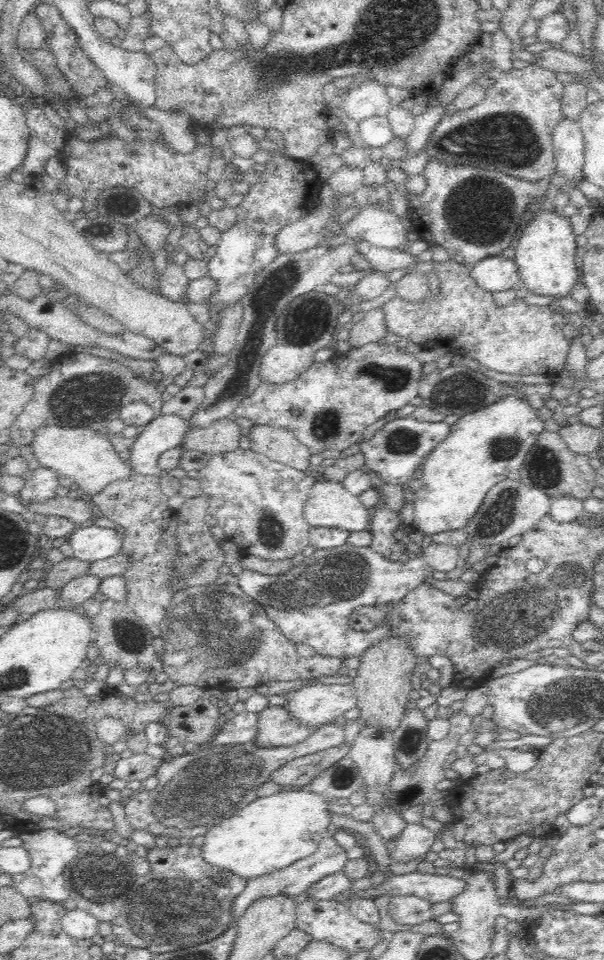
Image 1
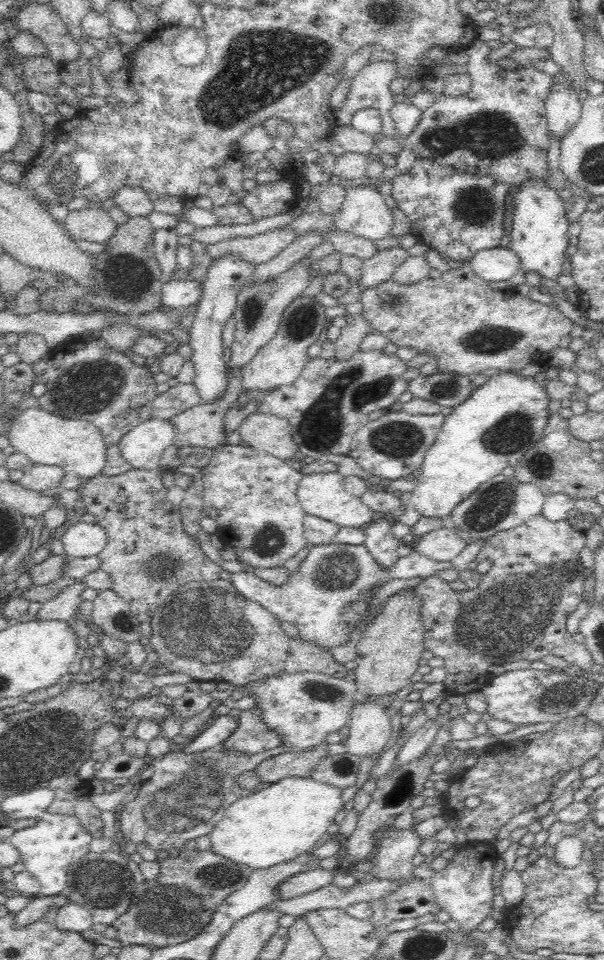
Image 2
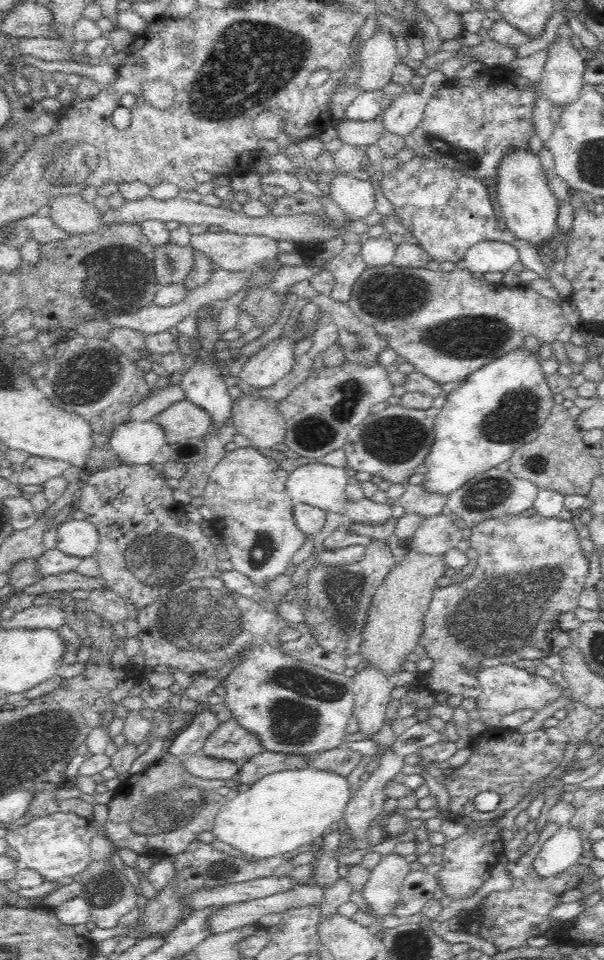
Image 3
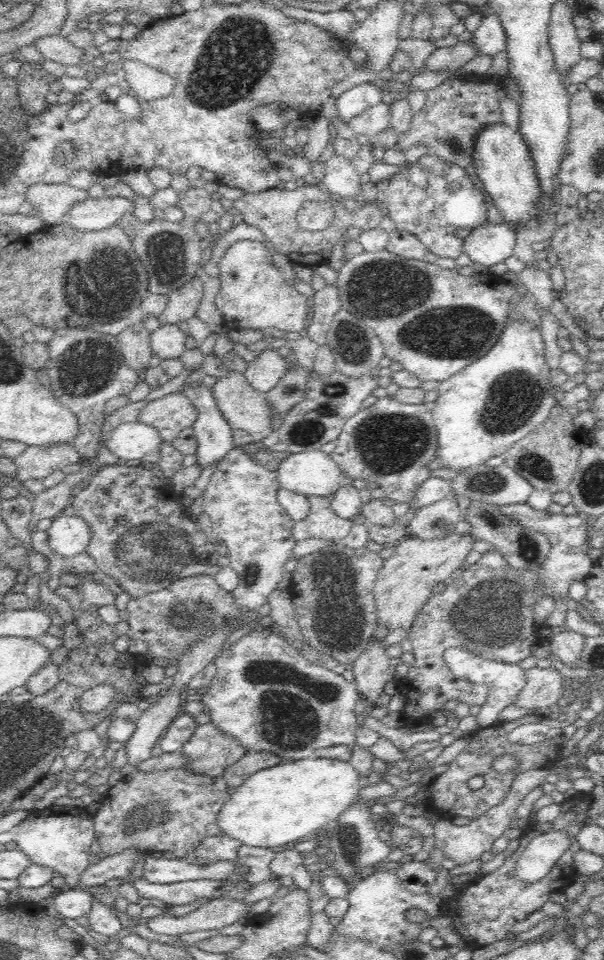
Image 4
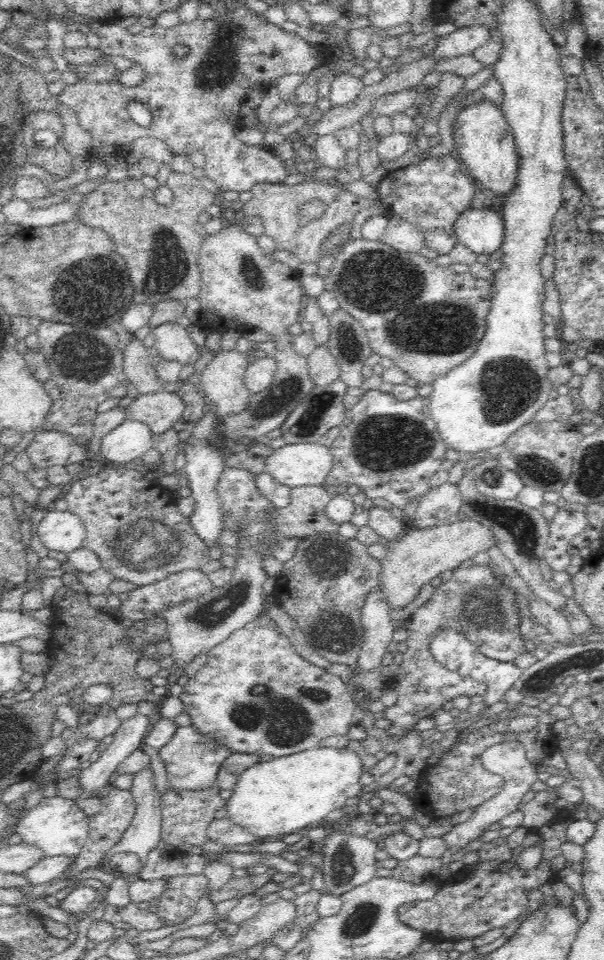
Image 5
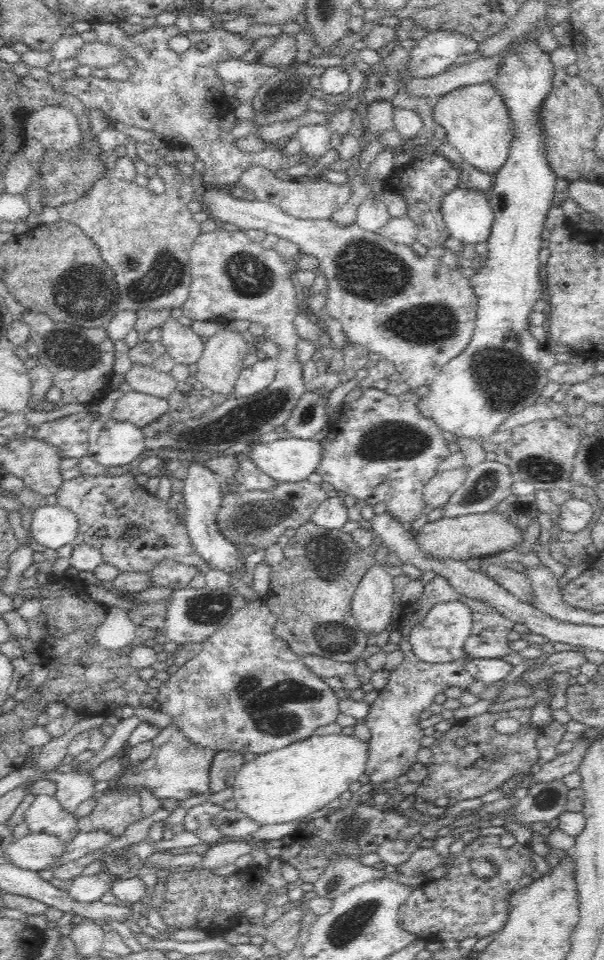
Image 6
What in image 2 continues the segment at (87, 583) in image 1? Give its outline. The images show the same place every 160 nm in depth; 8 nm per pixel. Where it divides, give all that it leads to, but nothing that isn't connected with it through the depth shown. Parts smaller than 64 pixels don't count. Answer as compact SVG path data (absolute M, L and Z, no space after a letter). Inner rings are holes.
M75 581L74 584L66 586L60 594L57 594L52 600L48 600L41 605L37 615L40 620L68 620L73 614L76 614L80 608L83 592L87 589L87 584L82 581Z

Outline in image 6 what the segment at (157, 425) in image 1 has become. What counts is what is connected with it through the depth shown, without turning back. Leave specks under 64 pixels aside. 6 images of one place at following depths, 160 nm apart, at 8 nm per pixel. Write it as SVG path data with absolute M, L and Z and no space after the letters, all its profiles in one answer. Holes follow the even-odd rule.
M108 416L108 420L93 420L89 426L89 455L94 461L108 468L109 466L126 466L134 464L144 457L146 449L144 433L141 428L129 422L114 420Z

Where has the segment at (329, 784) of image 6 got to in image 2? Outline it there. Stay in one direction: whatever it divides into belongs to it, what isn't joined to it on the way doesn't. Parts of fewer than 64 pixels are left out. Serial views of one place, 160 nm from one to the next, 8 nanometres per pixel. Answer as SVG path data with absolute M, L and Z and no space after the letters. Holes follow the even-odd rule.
M284 778L230 805L225 810L223 819L207 834L210 838L210 851L252 870L267 869L294 860L297 856L310 853L328 837L328 826L335 823L334 817L343 806L342 791L338 788L311 778Z

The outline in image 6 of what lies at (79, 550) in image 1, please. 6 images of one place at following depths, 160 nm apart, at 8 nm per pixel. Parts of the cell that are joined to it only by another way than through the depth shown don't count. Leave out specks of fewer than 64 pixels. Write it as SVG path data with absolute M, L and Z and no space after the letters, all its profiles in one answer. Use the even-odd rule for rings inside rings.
M60 505L38 507L33 513L31 542L41 550L52 548L58 550L67 544L76 544L79 522L76 515Z

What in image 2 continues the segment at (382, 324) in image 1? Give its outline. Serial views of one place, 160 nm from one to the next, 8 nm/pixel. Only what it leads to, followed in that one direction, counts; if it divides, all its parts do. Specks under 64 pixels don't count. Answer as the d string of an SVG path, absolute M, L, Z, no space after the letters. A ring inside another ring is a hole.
M354 315L350 323L341 327L341 335L334 341L336 359L350 358L361 350L362 341L374 333L372 325L359 315Z

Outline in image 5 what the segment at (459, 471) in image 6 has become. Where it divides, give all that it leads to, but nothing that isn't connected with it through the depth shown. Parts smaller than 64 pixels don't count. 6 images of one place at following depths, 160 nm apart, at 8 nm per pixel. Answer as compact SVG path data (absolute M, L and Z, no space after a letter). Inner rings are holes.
M446 483L429 490L422 496L414 516L408 522L410 525L416 526L416 529L427 529L447 525L450 523L450 517L460 515L460 512L459 487Z

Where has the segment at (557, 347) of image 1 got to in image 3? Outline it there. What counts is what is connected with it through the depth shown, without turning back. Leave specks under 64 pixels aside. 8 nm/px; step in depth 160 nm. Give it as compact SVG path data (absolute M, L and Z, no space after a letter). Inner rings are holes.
M394 264L365 269L353 286L351 296L348 307L363 324L373 326L384 337L389 348L406 358L405 362L441 384L467 378L499 356L521 349L527 336L541 339L543 344L551 344L569 325L559 302L551 302L529 285L508 288L504 282L492 283L492 280L481 279L480 275L474 276L466 269L445 272L442 269L398 268Z

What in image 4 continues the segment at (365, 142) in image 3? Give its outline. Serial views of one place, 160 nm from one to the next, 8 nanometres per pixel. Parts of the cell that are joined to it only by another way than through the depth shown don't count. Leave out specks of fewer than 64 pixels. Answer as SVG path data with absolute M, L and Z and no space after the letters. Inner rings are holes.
M381 102L351 118L346 125L356 136L362 135L370 140L389 127L389 120L390 109L384 102Z

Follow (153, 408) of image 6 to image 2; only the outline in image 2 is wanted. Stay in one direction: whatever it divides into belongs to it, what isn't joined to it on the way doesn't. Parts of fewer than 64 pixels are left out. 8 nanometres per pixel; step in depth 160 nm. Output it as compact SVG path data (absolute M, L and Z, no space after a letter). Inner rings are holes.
M238 371L231 372L224 396L213 403L198 403L194 408L182 411L170 419L178 428L175 445L180 450L185 447L200 447L213 451L227 444L225 414L237 401L244 386Z

